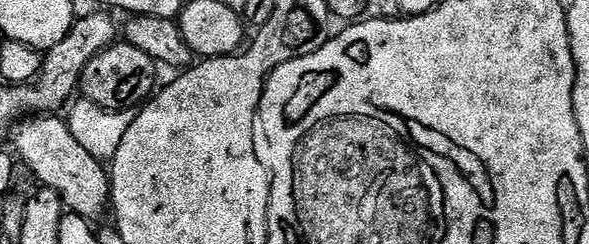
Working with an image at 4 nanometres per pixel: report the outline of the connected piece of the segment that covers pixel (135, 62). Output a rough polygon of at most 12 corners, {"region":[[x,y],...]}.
{"region":[[118,41],[83,69],[79,91],[128,111],[158,86],[158,64]]}

